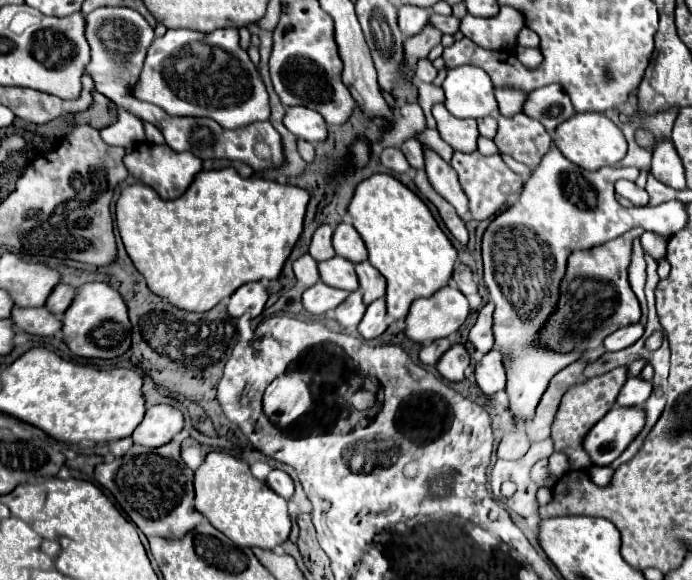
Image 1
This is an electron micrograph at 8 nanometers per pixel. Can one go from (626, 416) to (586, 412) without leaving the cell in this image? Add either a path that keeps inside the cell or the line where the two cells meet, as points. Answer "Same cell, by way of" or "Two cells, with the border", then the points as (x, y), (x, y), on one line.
Two cells, with the border (593, 465), (590, 456), (584, 449), (584, 439), (590, 432), (590, 429), (615, 404)

